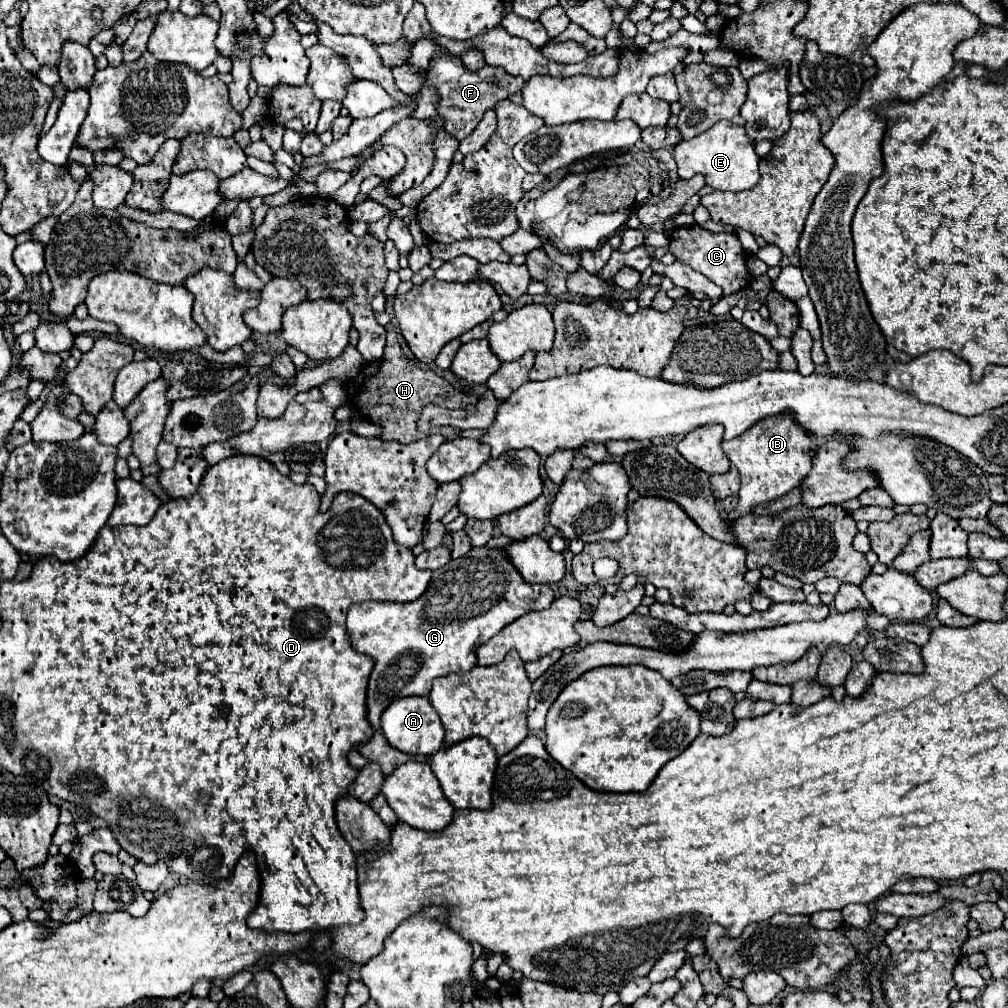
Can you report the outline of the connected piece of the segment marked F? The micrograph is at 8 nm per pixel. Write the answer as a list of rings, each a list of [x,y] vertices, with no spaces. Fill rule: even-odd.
[[[444,54],[444,56],[438,56],[432,60],[432,64],[428,68],[428,80],[424,86],[438,88],[438,92],[440,92],[438,114],[444,118],[444,128],[448,134],[462,140],[478,126],[478,122],[482,120],[486,110],[494,108],[496,102],[506,100],[510,94],[520,92],[524,86],[524,80],[514,78],[506,70],[494,68],[494,66],[484,66],[484,68],[472,72],[462,64],[462,60],[458,56]]]

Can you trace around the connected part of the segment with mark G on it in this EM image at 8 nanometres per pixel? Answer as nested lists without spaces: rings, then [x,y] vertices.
[[[472,548],[470,556],[450,560],[446,566],[434,570],[428,584],[428,592],[414,602],[362,602],[352,604],[346,618],[346,632],[356,652],[374,658],[374,670],[366,690],[366,718],[372,730],[380,728],[380,716],[398,698],[428,696],[432,680],[450,672],[468,672],[476,666],[476,648],[488,642],[504,626],[528,614],[530,610],[548,608],[554,600],[554,592],[544,584],[526,584],[516,568],[506,560],[500,548]]]

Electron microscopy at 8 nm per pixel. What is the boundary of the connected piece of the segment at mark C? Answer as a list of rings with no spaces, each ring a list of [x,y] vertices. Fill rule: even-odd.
[[[700,226],[676,228],[670,236],[670,252],[676,254],[676,260],[688,264],[690,268],[702,272],[708,280],[722,288],[722,298],[746,290],[752,284],[752,276],[746,270],[746,252],[736,234],[714,234]]]

